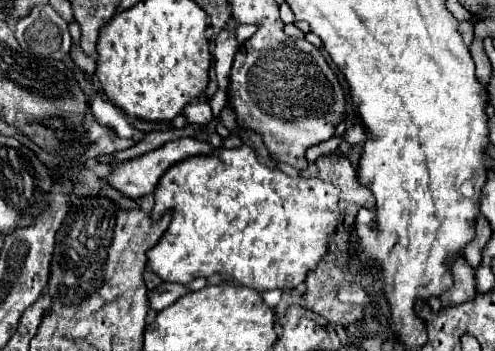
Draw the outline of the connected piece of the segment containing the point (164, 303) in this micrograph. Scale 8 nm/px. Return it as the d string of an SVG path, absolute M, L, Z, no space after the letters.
M162 283L158 285L154 291L148 293L148 299L150 299L150 305L154 311L162 311L166 307L170 307L176 299L188 295L190 289L186 285L174 285L174 283Z

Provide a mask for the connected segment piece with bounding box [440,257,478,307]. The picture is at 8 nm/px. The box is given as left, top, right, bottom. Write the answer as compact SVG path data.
M460 257L456 261L456 267L452 269L452 275L456 277L456 285L452 285L452 291L446 291L440 297L442 307L454 307L454 305L460 305L460 303L476 299L478 291L476 291L474 271L468 267L468 263L464 261L464 257Z

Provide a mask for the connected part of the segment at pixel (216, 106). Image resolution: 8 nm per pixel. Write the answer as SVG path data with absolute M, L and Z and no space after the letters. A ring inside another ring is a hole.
M218 89L216 93L214 93L214 97L212 97L212 101L210 101L210 105L212 105L212 111L214 111L214 117L218 117L220 115L220 111L222 111L222 107L226 107L226 91L222 91L222 89Z

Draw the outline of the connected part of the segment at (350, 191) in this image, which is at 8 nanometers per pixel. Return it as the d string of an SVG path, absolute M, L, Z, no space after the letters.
M324 155L300 171L302 177L318 177L340 189L340 215L354 215L360 207L374 207L374 195L364 187L346 155Z

